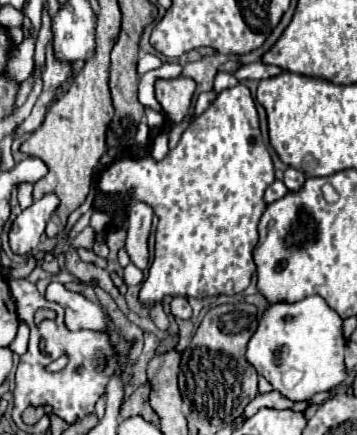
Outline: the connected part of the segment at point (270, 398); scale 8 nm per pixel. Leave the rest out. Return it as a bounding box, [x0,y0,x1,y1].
[244,390,296,418]

